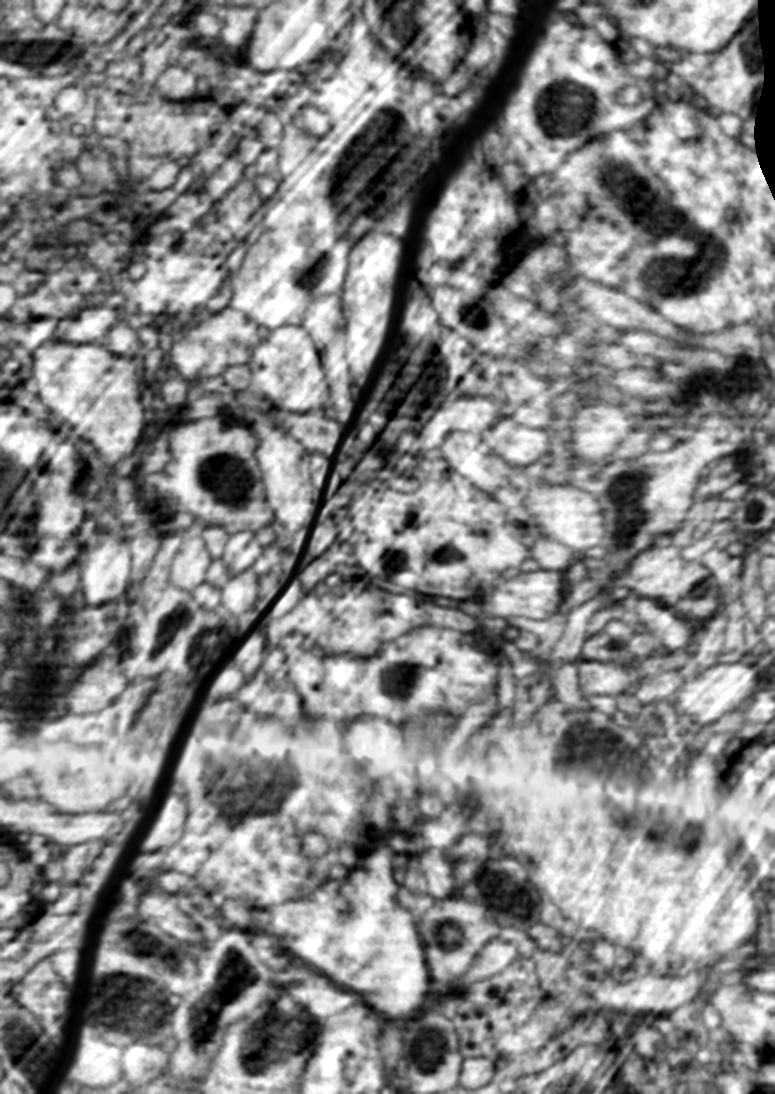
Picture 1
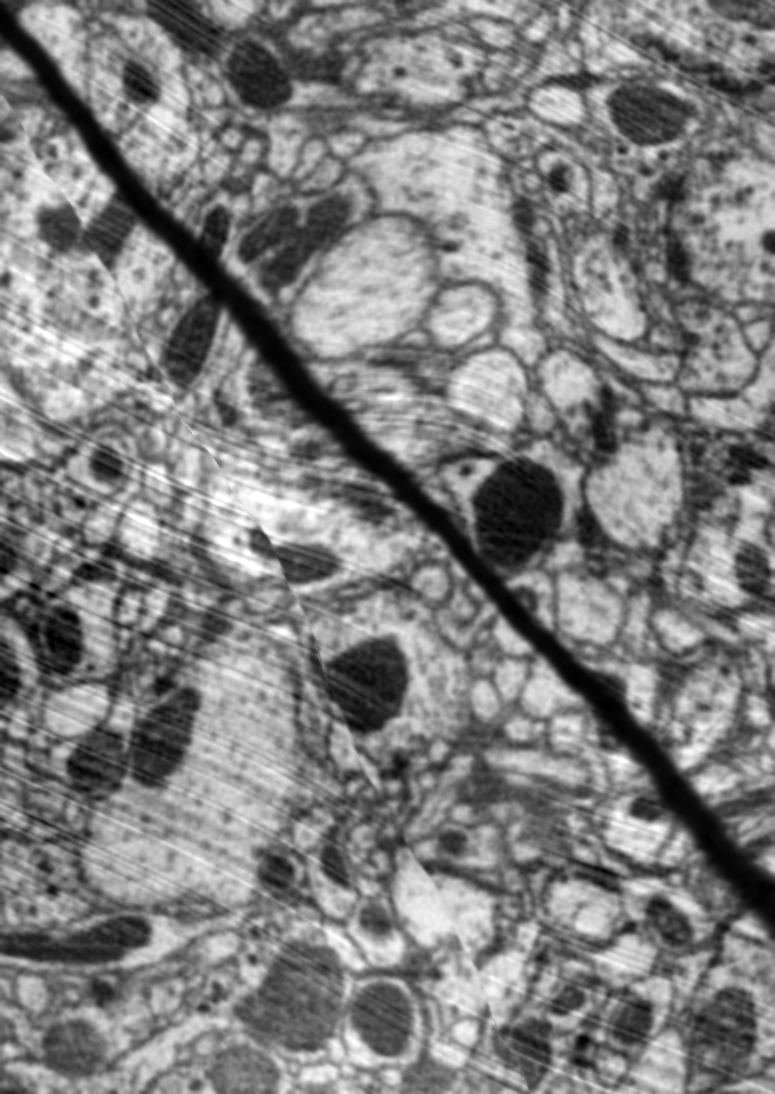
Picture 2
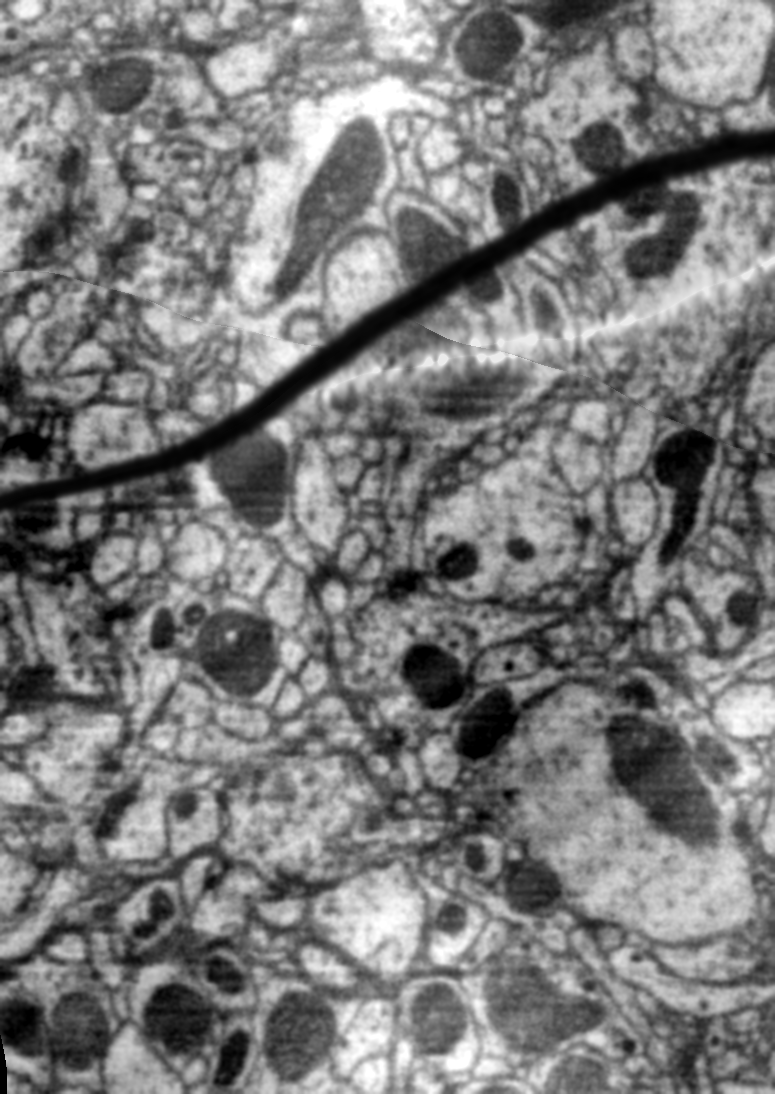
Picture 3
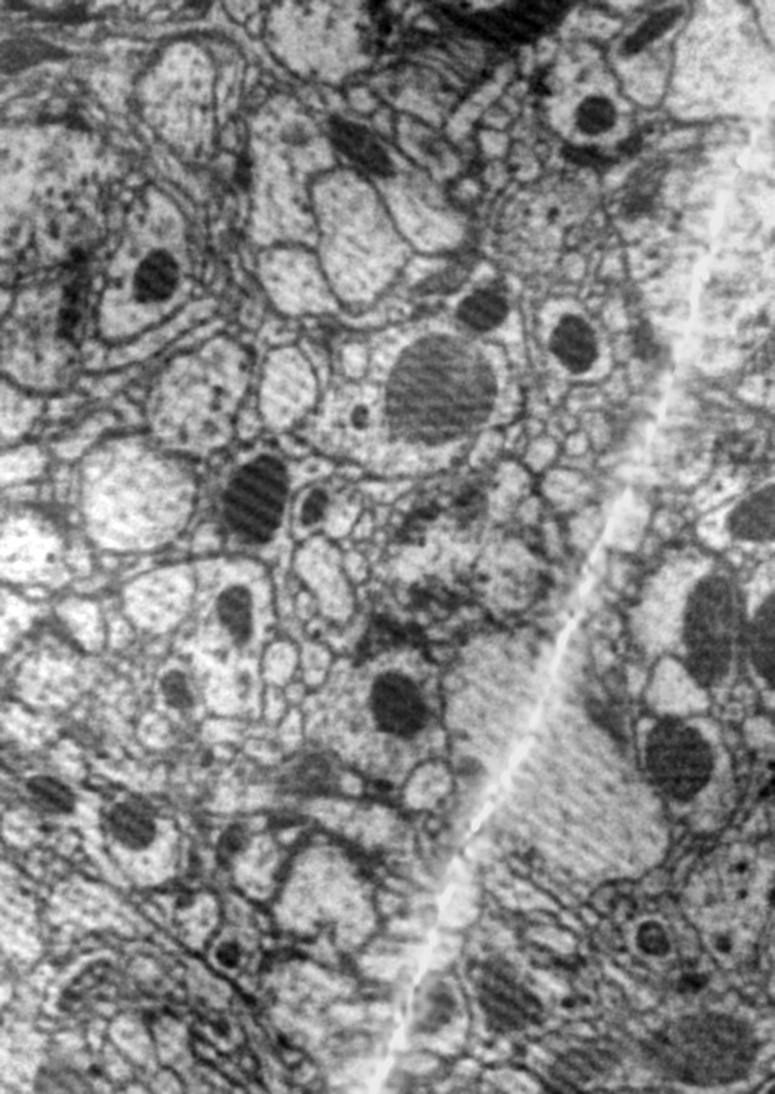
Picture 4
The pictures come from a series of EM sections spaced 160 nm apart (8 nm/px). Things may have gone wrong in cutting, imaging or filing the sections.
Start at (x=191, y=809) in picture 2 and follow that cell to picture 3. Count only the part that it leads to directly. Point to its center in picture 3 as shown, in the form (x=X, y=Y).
(x=646, y=837)

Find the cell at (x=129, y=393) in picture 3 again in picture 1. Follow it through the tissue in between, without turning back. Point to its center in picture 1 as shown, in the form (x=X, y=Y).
(x=122, y=339)

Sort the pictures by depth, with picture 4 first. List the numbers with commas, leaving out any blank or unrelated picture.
4, 2, 3, 1

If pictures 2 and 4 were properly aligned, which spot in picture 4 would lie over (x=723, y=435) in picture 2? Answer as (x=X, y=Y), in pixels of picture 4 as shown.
(x=30, y=423)

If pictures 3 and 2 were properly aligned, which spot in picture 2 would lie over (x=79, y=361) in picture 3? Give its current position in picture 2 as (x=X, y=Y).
(x=689, y=370)

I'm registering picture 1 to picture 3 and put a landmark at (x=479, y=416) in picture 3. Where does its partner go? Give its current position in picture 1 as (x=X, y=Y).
(x=408, y=434)

